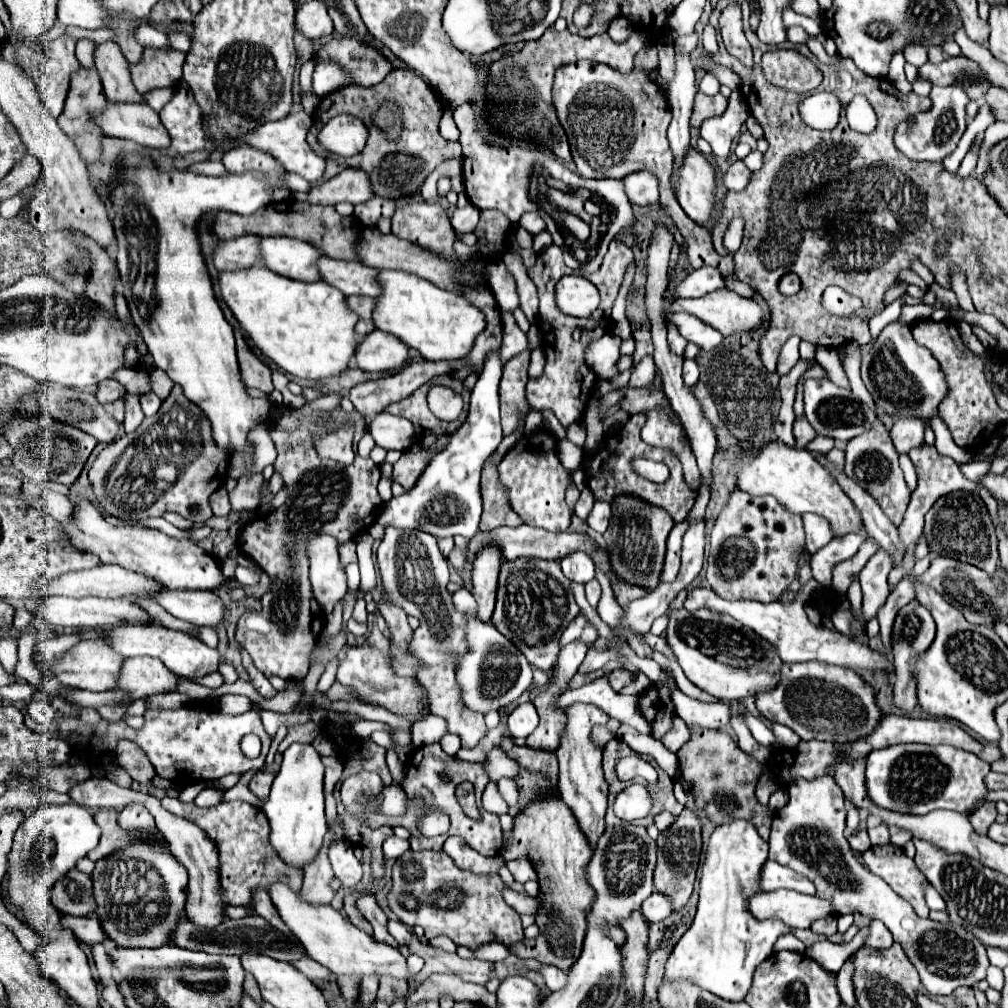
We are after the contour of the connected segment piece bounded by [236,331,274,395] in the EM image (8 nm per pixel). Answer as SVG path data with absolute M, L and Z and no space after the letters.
M236 331L236 353L238 353L238 365L240 365L242 383L246 387L258 387L260 391L270 395L274 391L274 385L272 385L272 379L270 379L270 367L266 363L262 363L250 351L250 347L244 341L240 331Z

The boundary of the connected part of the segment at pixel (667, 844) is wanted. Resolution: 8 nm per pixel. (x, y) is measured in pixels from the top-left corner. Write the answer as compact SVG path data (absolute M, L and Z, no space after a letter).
M684 809L666 831L660 831L656 845L658 845L658 865L654 867L654 887L656 891L672 899L674 905L672 911L680 911L692 895L692 885L700 859L702 839L700 839L700 819L696 817L696 813Z

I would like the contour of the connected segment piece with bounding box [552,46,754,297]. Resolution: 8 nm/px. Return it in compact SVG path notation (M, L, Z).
M656 46L642 49L636 55L636 67L630 75L620 75L607 65L589 60L581 60L574 65L564 65L554 77L554 107L558 119L568 135L574 163L578 173L588 179L624 179L632 171L650 171L660 181L660 205L674 219L682 237L688 245L688 259L692 267L714 265L726 279L726 287L752 297L750 285L738 281L734 275L734 259L722 257L714 251L712 237L706 227L694 223L678 205L676 197L670 193L670 173L672 173L672 153L666 137L672 113L664 91L648 79L646 71L658 67Z

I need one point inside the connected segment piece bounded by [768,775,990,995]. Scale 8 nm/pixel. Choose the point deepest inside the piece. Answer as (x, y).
(807, 835)

